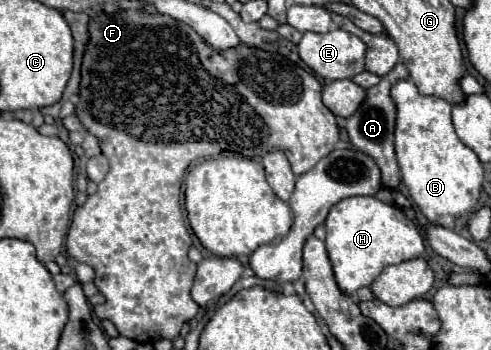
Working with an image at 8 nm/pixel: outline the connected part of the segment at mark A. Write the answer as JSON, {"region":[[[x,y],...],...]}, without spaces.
{"region":[[[397,63],[391,73],[381,77],[379,85],[367,89],[365,101],[359,105],[359,109],[345,123],[345,131],[349,135],[349,141],[351,141],[353,149],[375,159],[375,163],[381,169],[381,183],[387,189],[397,189],[399,183],[401,183],[401,175],[399,175],[399,167],[397,167],[397,159],[395,159],[395,141],[393,141],[397,109],[395,109],[395,103],[393,103],[389,91],[397,81],[403,81],[403,79],[409,79],[409,73],[407,73],[403,63]]]}

